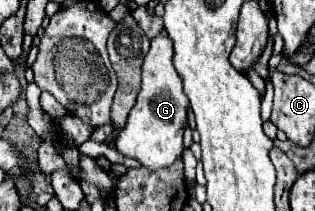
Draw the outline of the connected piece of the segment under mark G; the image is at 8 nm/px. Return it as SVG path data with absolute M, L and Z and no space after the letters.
M167 36L151 40L151 48L141 64L141 90L137 94L137 102L115 142L117 152L137 158L149 170L167 168L183 156L183 132L187 126L189 100L183 92L181 76L171 66L171 48L171 38Z

